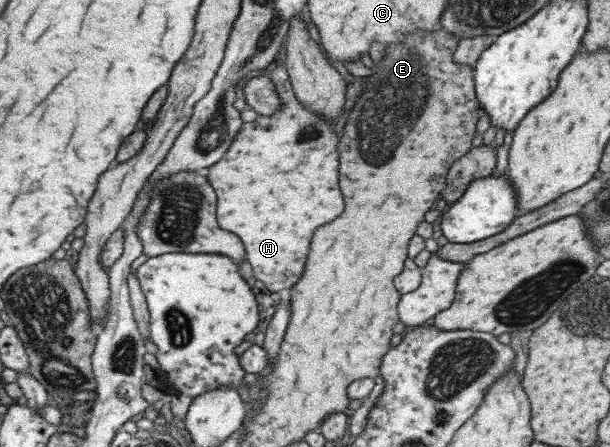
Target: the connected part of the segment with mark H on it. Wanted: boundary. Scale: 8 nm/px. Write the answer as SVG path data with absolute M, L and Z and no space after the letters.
M279 61L274 65L274 70L270 72L270 80L274 84L276 92L280 97L281 109L274 114L264 116L258 115L252 122L246 122L236 133L234 140L228 150L223 152L221 159L215 162L212 166L209 166L205 170L205 174L208 174L206 178L210 180L210 184L214 186L216 190L216 196L218 196L218 208L216 208L216 216L218 216L218 224L224 228L224 230L230 230L234 232L242 242L244 242L244 248L246 248L246 256L248 256L248 262L252 264L254 268L254 276L259 281L263 282L268 290L278 292L284 290L284 288L292 288L300 276L302 276L302 270L304 270L304 264L306 264L306 256L308 256L308 250L310 250L310 240L312 240L312 234L318 226L322 224L328 224L332 222L334 218L338 218L344 210L344 198L338 190L338 150L336 150L336 144L339 143L339 138L334 131L335 127L331 125L328 119L325 119L321 114L313 113L310 109L307 109L295 95L293 91L287 70L283 62Z

